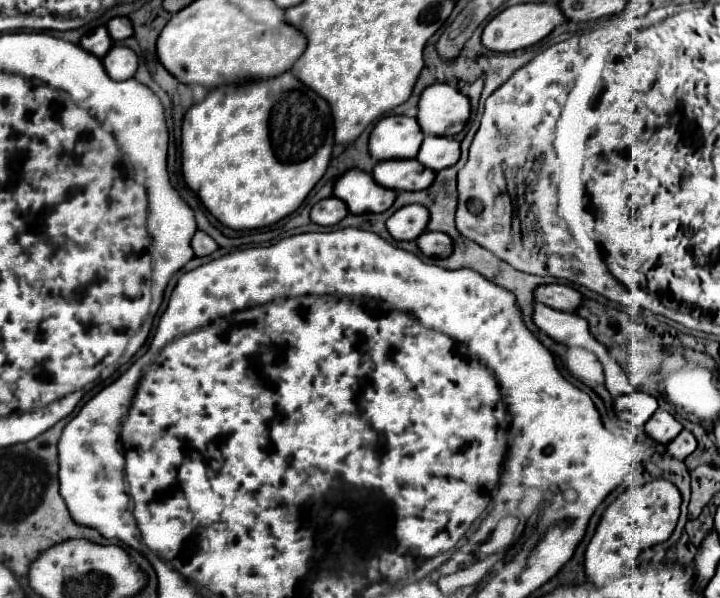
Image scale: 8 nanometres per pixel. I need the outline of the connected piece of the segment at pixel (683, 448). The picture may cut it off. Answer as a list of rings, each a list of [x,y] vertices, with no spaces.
[[[682,429],[676,439],[668,443],[668,453],[676,459],[686,459],[696,449],[696,439],[688,429]]]

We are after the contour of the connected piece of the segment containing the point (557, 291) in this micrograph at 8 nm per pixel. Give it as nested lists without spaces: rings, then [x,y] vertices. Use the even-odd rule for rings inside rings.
[[[552,283],[552,285],[536,287],[534,301],[544,303],[544,305],[554,307],[554,309],[560,309],[560,311],[576,311],[580,301],[582,301],[582,295],[570,285]]]

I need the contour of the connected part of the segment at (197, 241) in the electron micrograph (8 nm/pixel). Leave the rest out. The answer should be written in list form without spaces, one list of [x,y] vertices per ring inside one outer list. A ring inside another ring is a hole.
[[[196,231],[194,237],[192,237],[192,249],[194,249],[194,253],[196,253],[198,257],[204,257],[204,255],[214,253],[214,251],[218,249],[218,245],[216,245],[216,241],[214,241],[210,235],[206,235],[204,231]]]

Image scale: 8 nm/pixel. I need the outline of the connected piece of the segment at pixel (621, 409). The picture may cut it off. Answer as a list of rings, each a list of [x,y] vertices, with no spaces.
[[[634,391],[634,393],[620,395],[618,399],[614,399],[614,413],[636,427],[644,425],[654,415],[656,409],[658,409],[656,399],[642,391]]]

